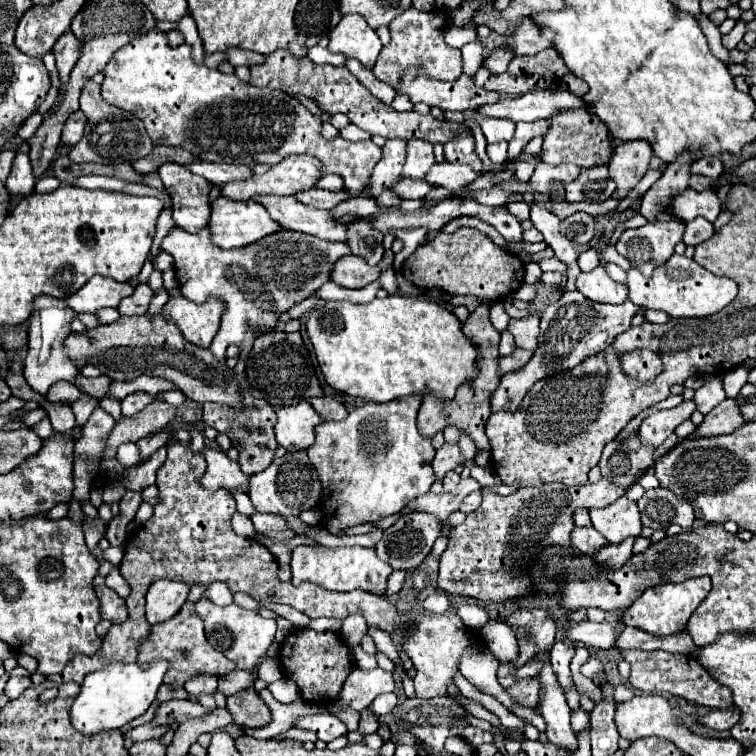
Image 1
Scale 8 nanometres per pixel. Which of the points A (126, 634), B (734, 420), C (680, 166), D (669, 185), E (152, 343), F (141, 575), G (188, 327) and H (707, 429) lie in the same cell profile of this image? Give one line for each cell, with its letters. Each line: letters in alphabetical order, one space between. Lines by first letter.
A F
B H
C D
E
G

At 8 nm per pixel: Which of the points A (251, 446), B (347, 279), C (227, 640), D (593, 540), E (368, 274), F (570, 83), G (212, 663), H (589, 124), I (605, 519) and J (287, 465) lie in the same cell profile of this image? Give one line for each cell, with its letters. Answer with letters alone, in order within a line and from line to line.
A
B E
C
D
F
G
H
I
J

